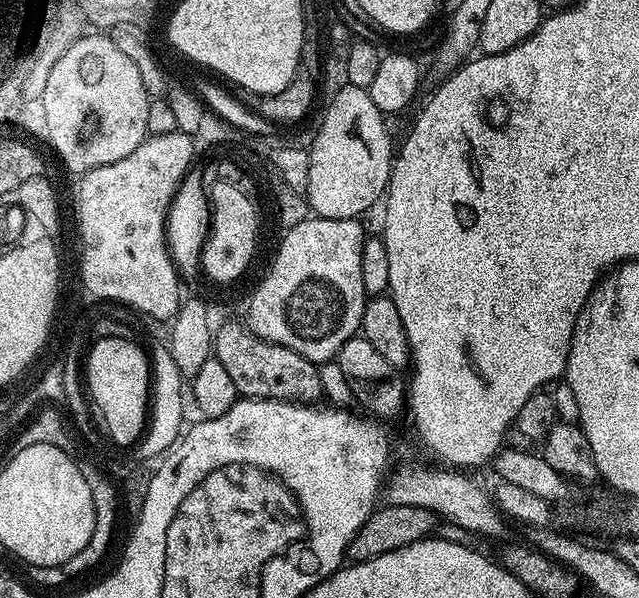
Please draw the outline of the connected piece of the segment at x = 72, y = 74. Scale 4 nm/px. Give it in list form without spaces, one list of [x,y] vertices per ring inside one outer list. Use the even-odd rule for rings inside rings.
[[[84,36],[66,44],[66,49],[48,74],[42,98],[46,108],[45,121],[50,124],[50,137],[54,138],[54,144],[58,144],[58,152],[66,156],[70,168],[90,168],[92,164],[100,167],[120,162],[120,158],[128,158],[128,154],[132,154],[132,150],[136,150],[148,135],[146,127],[151,97],[146,95],[135,63],[123,51],[111,46],[92,48]]]

